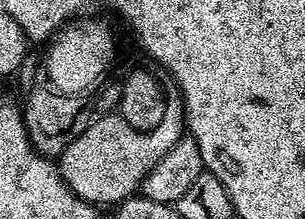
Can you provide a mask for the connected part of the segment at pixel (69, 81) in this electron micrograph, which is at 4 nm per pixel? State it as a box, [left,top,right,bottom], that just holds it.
[46,17,114,96]

